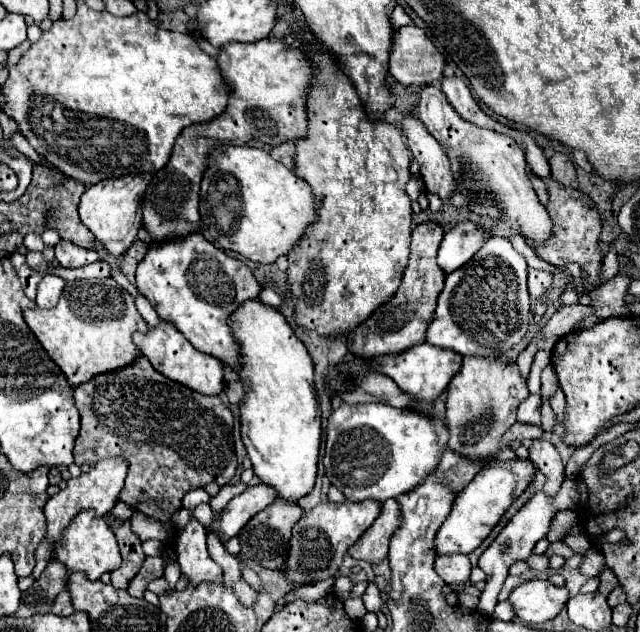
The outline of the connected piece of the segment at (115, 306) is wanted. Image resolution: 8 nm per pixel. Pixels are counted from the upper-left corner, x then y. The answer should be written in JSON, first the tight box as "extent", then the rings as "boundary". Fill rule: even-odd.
{"extent":[22,278,148,386],"boundary":[[[112,278],[66,282],[54,308],[26,308],[22,314],[38,342],[72,386],[90,380],[98,372],[110,372],[122,364],[130,364],[130,360],[138,356],[132,334],[136,330],[146,332],[148,328],[134,306],[134,298]]]}

